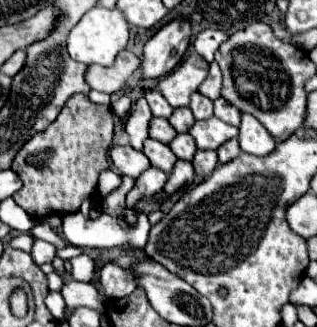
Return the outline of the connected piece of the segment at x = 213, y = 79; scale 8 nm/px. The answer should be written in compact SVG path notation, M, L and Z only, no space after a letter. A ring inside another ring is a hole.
M212 62L212 64L210 64L210 74L208 74L208 78L200 84L198 92L202 92L204 96L208 96L210 100L216 100L216 98L220 98L220 88L222 88L222 72L220 72L218 64Z

